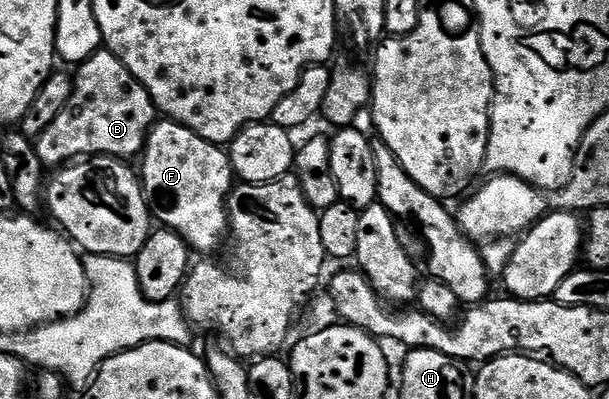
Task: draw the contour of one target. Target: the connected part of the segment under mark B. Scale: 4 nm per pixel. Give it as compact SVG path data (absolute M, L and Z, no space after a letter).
M100 49L77 68L74 92L60 117L44 129L36 141L38 156L50 169L58 169L83 157L133 160L146 150L146 138L156 122L156 108L148 89L108 50Z

